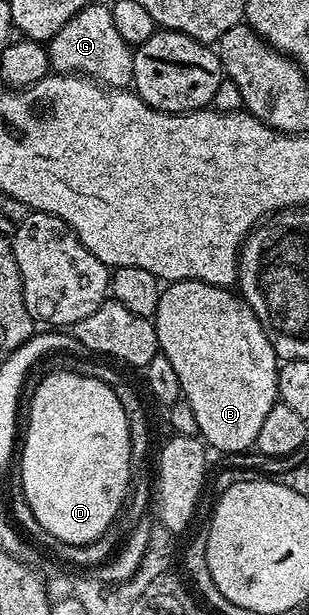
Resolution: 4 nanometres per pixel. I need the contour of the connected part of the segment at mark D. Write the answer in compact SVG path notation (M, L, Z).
M57 369L54 373L49 373L37 385L37 390L33 393L33 398L29 401L29 422L23 425L23 444L19 449L19 463L21 459L21 485L19 491L27 499L35 519L39 523L42 534L54 537L54 542L62 545L86 546L100 537L106 536L110 532L117 513L122 512L123 506L129 496L131 478L135 472L135 462L133 460L133 448L131 447L131 435L129 434L129 420L123 411L123 403L115 395L112 385L108 380L97 377L88 377L85 373L72 373L69 369Z

